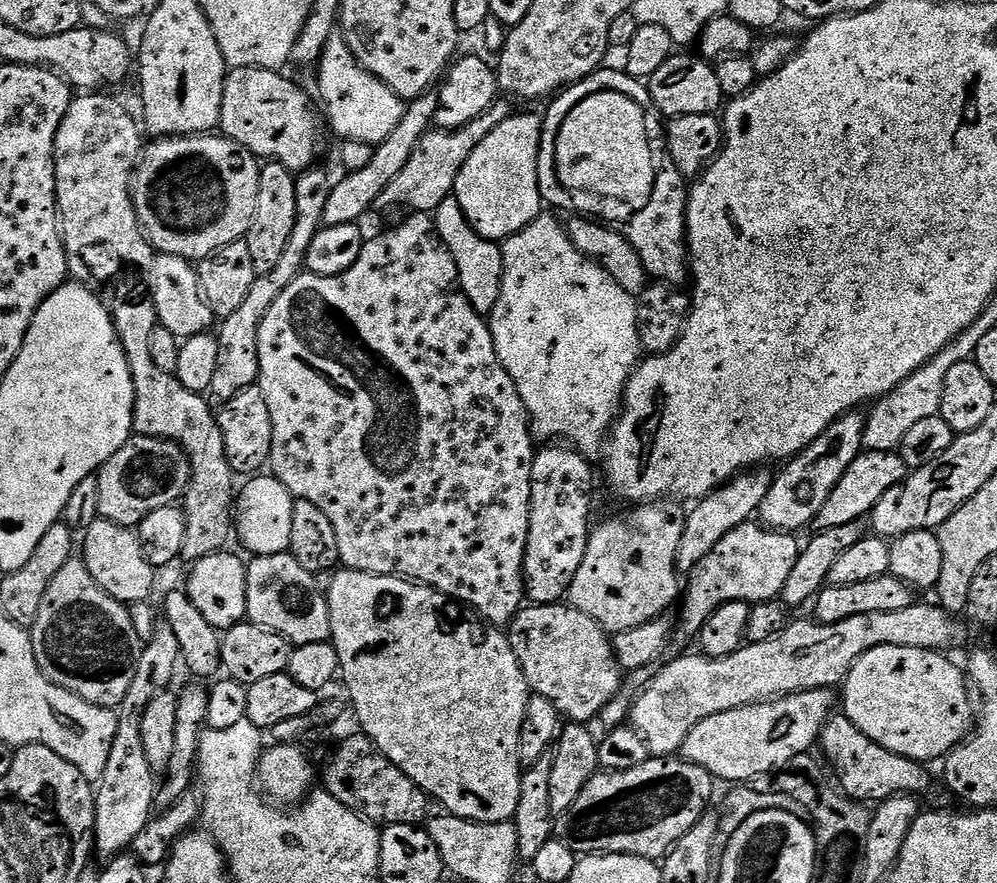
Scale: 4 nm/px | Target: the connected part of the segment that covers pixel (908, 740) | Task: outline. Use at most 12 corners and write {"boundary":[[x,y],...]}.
{"boundary":[[874,646],[843,715],[911,760],[974,727],[965,673],[940,650]]}

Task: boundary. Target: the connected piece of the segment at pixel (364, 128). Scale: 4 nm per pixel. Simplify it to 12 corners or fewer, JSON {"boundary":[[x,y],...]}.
{"boundary":[[343,35],[316,80],[341,141],[386,142],[406,102],[354,58]]}

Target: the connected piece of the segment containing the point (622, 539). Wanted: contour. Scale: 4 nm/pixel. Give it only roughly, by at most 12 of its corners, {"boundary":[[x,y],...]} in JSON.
{"boundary":[[672,498],[595,525],[568,587],[609,634],[682,592]]}

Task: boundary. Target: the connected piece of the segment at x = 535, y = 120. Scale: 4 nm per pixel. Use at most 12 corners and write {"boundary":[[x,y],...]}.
{"boundary":[[517,111],[466,158],[455,198],[482,238],[541,215],[544,121]]}

